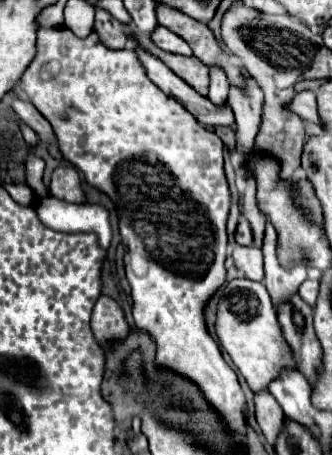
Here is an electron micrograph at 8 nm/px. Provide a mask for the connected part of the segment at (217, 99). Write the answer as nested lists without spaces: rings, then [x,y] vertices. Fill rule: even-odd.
[[[213,64],[209,66],[209,98],[215,104],[223,104],[227,100],[227,74],[223,74],[223,68]]]

